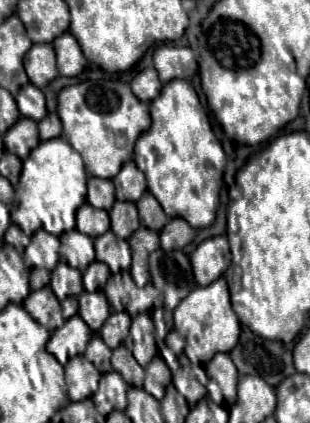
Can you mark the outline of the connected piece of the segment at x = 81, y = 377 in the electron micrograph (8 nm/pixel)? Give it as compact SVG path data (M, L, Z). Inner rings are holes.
M83 356L71 358L71 362L64 366L64 371L70 401L77 402L93 396L101 374L91 362L87 362L87 358Z

